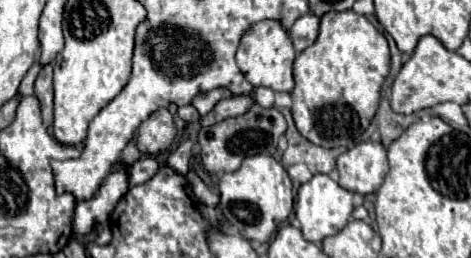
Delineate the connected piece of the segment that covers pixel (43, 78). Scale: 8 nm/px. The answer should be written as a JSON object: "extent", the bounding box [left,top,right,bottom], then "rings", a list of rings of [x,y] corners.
{"extent":[34,66,54,128],"rings":[[[44,66],[36,78],[34,84],[34,94],[40,100],[40,108],[42,108],[42,116],[44,116],[44,126],[50,128],[52,126],[52,98],[54,98],[54,90],[52,90],[52,66]]]}

